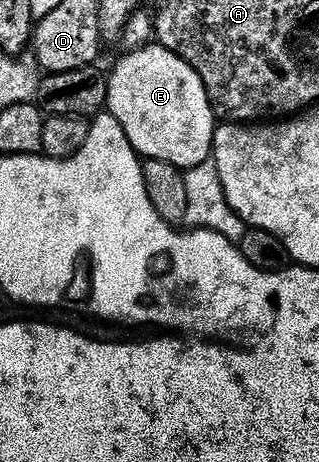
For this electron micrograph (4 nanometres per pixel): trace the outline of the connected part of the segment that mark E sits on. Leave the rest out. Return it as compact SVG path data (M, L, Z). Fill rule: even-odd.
M162 45L134 49L115 63L106 82L106 109L124 127L139 158L170 163L183 171L211 160L216 118L206 84L187 61Z

